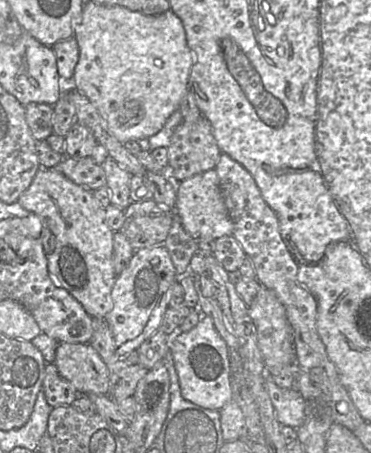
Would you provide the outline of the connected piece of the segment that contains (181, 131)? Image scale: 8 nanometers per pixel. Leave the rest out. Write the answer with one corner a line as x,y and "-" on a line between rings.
205,116
195,122
183,120
175,128
168,146
169,177
179,183
214,169
220,155
211,123

